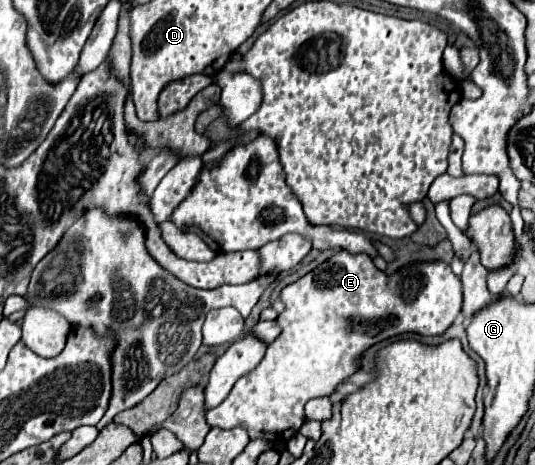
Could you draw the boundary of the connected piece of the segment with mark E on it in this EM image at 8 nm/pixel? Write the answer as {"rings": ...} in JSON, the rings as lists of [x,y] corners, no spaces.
{"rings":[[[346,249],[336,251],[328,261],[318,265],[314,271],[306,273],[298,281],[286,285],[280,291],[284,311],[276,317],[280,325],[280,335],[268,345],[260,365],[248,375],[240,377],[238,385],[230,395],[214,409],[206,413],[206,423],[210,427],[234,429],[244,427],[250,439],[268,439],[274,433],[298,433],[304,423],[304,403],[312,397],[330,395],[338,383],[348,379],[356,371],[358,355],[388,337],[400,333],[418,333],[418,335],[440,335],[444,333],[458,313],[462,311],[462,285],[460,277],[452,273],[450,265],[442,259],[420,261],[414,265],[402,267],[396,273],[384,273],[374,267],[372,259],[366,253],[346,253]]]}

